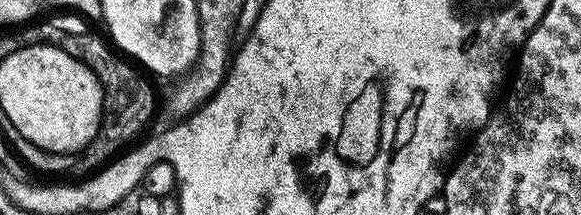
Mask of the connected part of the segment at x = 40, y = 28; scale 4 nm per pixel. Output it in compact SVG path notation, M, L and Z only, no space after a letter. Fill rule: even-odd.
M41 20L34 21L32 25L37 29L37 38L29 38L29 46L48 44L65 50L67 56L91 68L91 72L99 80L101 93L105 95L101 105L101 123L97 134L89 141L88 146L80 155L80 158L82 157L80 173L85 176L92 175L114 156L120 155L132 143L129 141L139 137L144 132L145 125L152 120L153 90L149 87L148 80L150 79L136 65L126 61L116 49L111 48L110 43L104 37L101 39L96 38L93 34L72 34L71 31L64 30L61 26L47 26Z

